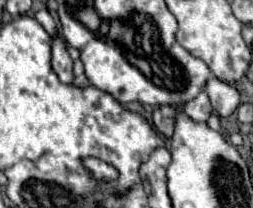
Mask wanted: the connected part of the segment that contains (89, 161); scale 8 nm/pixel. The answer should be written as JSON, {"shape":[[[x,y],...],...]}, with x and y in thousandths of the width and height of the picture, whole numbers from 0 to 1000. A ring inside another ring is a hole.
{"shape":[[[336,755],[328,803],[368,841],[368,861],[383,880],[431,880],[470,851],[470,822],[455,803],[439,803],[431,784],[415,784],[399,764],[375,764],[375,755]]]}

